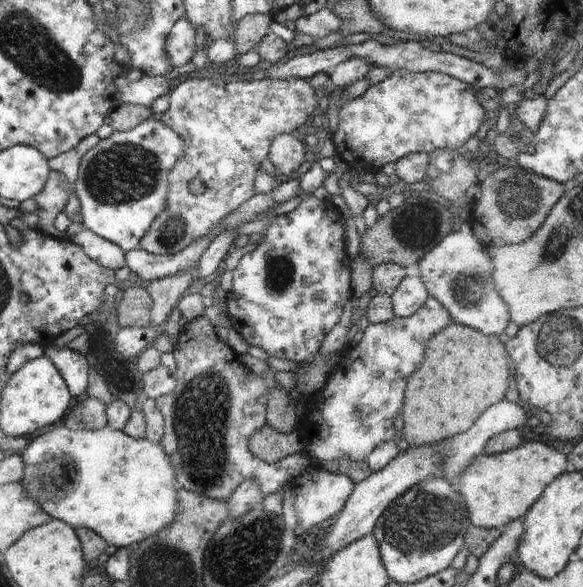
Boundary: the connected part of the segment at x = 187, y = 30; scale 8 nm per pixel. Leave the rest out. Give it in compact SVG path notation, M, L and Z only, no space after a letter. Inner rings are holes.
M181 17L169 31L165 40L165 54L169 58L169 64L183 66L195 56L196 30L187 22L187 18Z

